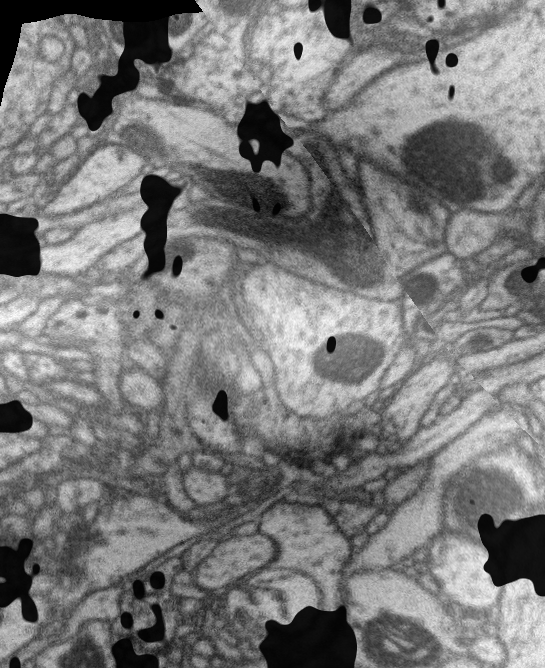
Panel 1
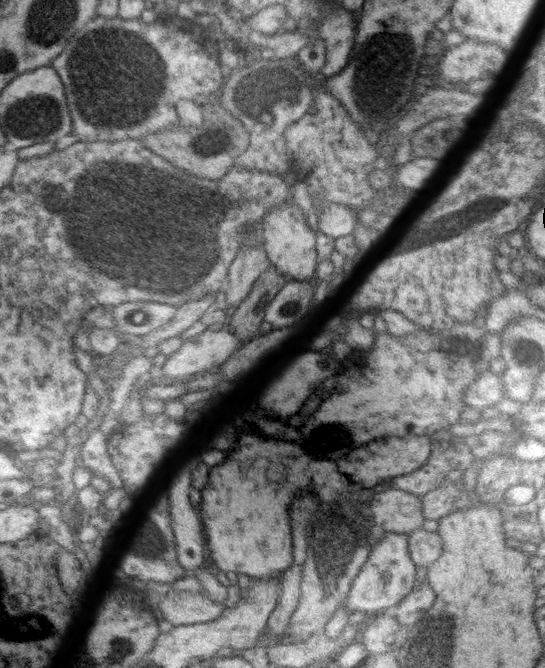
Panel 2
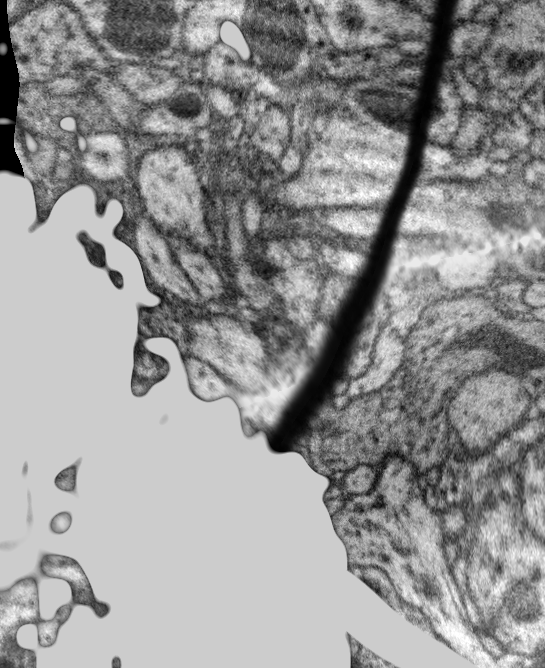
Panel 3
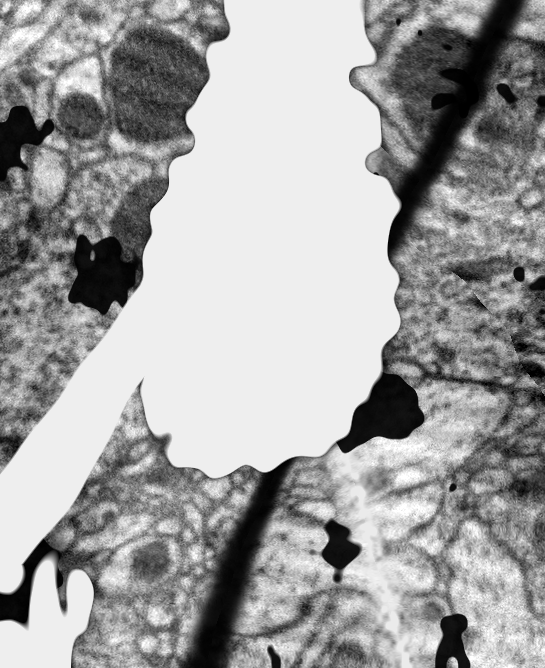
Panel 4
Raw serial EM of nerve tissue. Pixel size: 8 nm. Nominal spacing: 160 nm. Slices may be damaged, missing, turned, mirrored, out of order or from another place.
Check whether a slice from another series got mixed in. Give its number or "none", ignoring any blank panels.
3

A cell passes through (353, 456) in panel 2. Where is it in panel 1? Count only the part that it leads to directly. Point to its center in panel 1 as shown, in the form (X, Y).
(467, 574)

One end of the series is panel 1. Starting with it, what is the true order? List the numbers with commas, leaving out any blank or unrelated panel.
1, 4, 2

